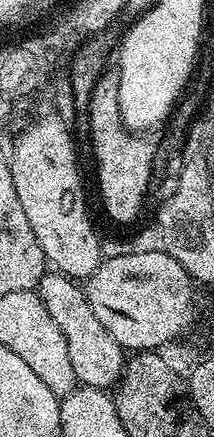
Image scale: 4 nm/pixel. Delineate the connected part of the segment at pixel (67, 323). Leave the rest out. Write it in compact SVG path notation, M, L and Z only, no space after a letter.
M47 272L38 281L36 292L44 308L48 308L52 320L56 320L56 328L60 328L68 340L68 357L72 359L72 372L76 372L79 383L99 388L110 388L113 382L115 385L124 373L124 351L112 332L108 332L108 328L96 320L92 304L88 304L86 299L85 289L73 278Z

